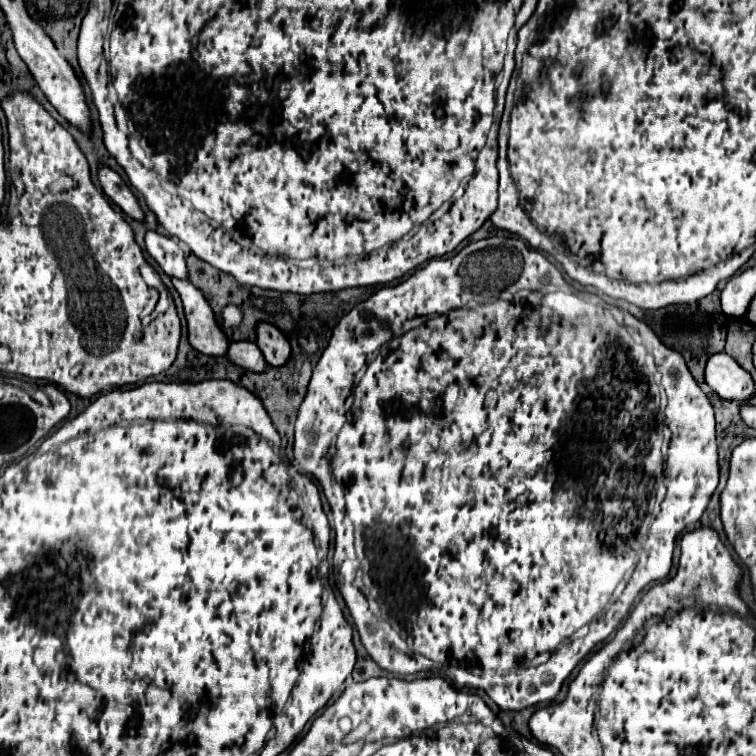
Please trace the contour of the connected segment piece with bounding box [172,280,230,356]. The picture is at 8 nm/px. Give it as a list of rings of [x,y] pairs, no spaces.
[[[172,280],[172,282],[184,304],[188,320],[188,340],[192,348],[196,348],[206,356],[226,356],[230,340],[218,326],[216,316],[206,298],[202,296],[202,292],[186,280]]]

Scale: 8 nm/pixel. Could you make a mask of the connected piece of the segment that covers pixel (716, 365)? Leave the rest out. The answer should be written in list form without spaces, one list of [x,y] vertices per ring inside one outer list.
[[[726,352],[710,356],[706,364],[706,384],[730,402],[748,402],[754,396],[752,376]]]

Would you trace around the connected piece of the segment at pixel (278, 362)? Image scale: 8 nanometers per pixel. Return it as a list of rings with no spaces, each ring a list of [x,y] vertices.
[[[262,322],[258,324],[256,334],[258,334],[256,344],[262,350],[262,354],[266,356],[266,362],[270,366],[284,366],[290,360],[290,354],[292,354],[290,342],[276,326]]]

